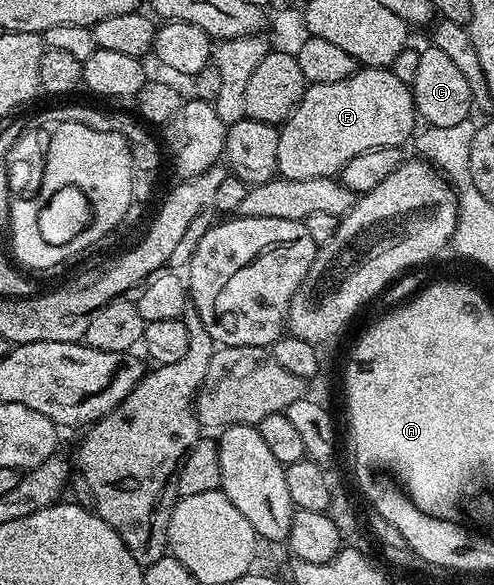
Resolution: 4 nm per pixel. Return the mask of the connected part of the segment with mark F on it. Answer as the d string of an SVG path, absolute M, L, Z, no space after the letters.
M360 68L348 80L336 80L336 84L307 85L300 104L285 122L281 123L277 173L288 180L312 180L341 175L344 164L360 152L385 146L401 147L415 133L416 111L414 91L396 78L390 68Z

